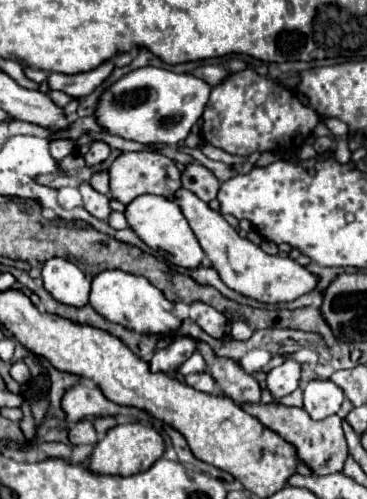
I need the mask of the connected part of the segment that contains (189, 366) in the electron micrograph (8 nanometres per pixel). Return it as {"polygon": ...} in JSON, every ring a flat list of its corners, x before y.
{"polygon":[[196,350,182,366,180,366,180,370,178,370,180,374,184,374,184,376,188,376,188,374,200,374,200,372,206,372,206,360,204,360,204,356]]}

